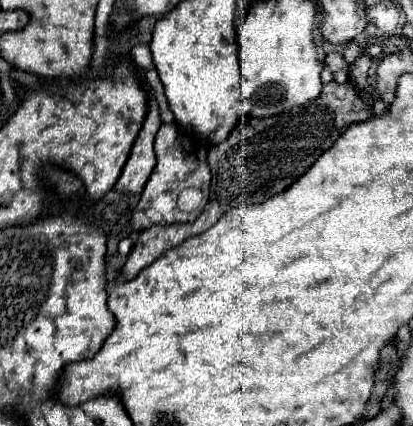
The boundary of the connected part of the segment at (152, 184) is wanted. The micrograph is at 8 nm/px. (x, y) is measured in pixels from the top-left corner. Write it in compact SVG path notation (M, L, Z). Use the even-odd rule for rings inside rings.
M168 123L168 125L162 125L156 133L156 141L154 141L154 151L156 151L156 167L140 195L140 201L138 205L134 207L130 215L130 229L134 231L144 231L148 229L150 225L164 225L164 223L190 223L194 221L200 211L204 209L204 205L196 211L190 211L190 213L184 213L176 207L176 199L180 195L182 189L186 187L196 187L196 189L202 189L204 193L204 203L208 199L208 191L210 191L210 169L208 169L208 163L206 163L206 143L196 145L192 137L180 133L180 129L176 127L176 123Z

